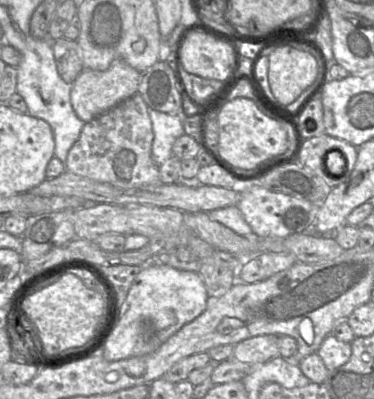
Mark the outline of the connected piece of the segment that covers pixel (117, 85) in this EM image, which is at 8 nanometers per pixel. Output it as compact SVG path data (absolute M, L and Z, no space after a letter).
M115 60L105 71L82 70L71 84L71 105L77 117L87 123L135 95L140 81L141 73L124 60Z

